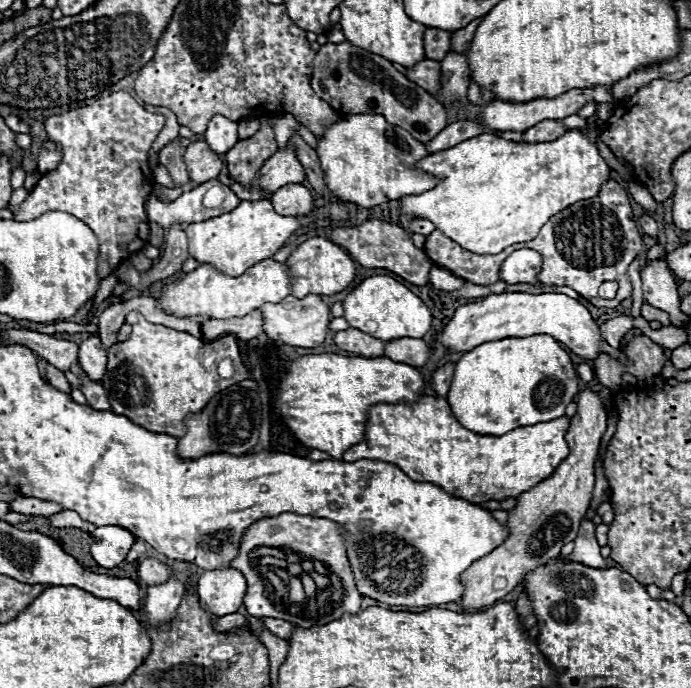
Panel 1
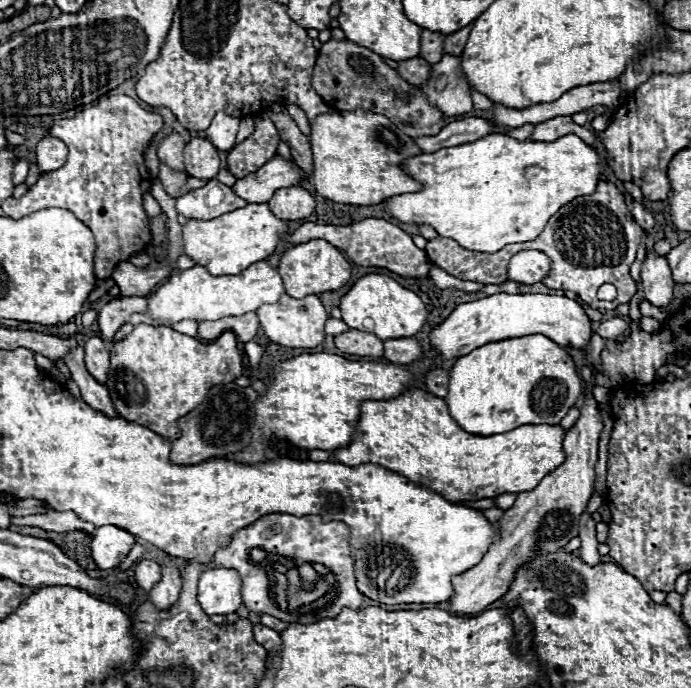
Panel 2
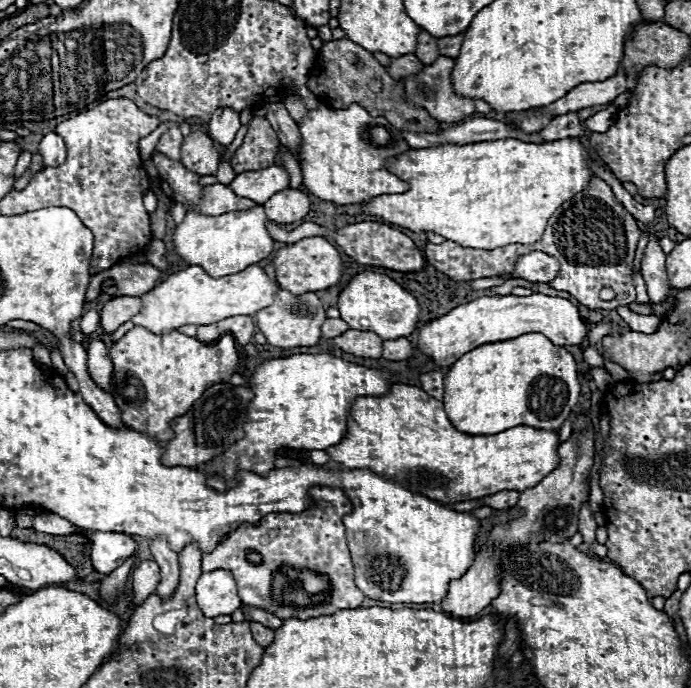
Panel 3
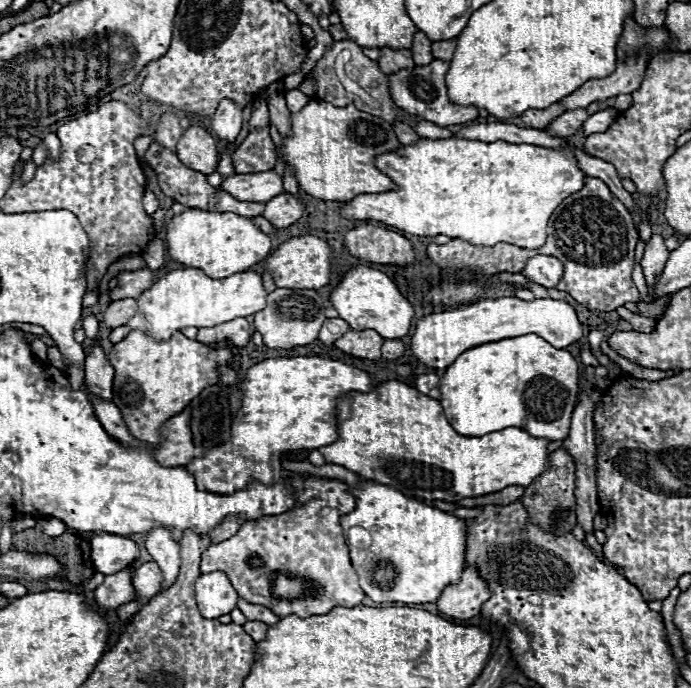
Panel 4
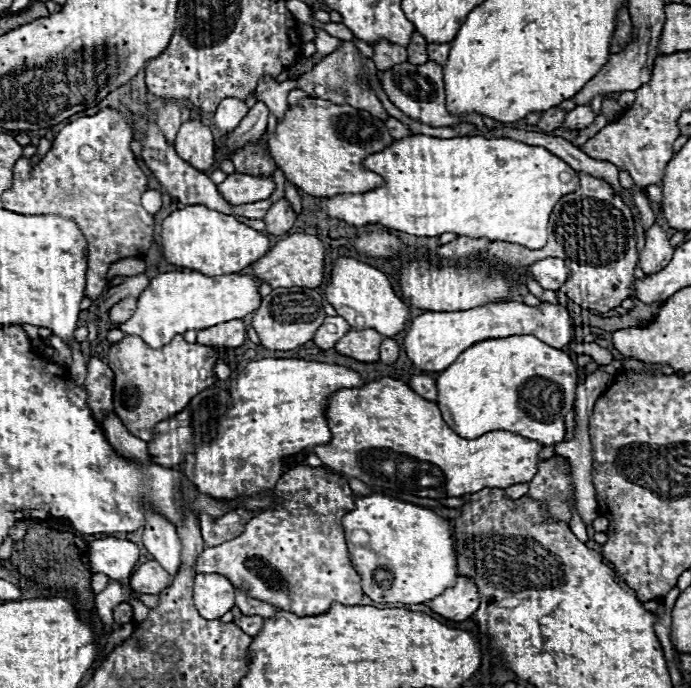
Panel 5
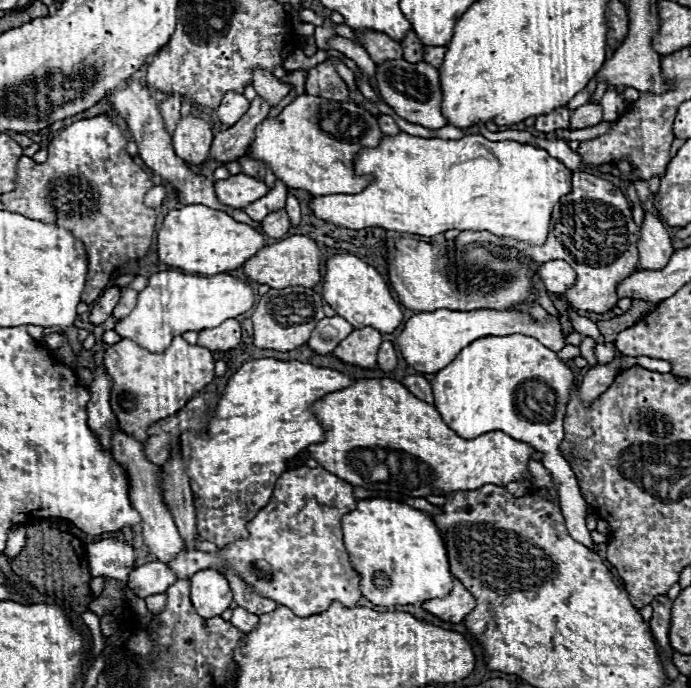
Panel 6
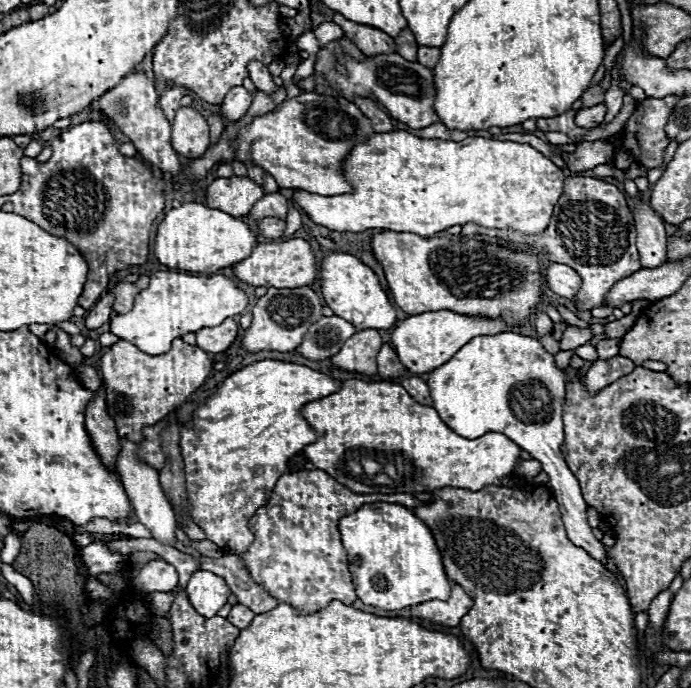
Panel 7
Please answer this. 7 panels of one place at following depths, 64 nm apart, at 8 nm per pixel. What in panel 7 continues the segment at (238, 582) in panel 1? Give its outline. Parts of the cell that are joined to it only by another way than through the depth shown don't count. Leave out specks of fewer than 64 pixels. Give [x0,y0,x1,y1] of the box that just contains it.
[186,570,230,618]

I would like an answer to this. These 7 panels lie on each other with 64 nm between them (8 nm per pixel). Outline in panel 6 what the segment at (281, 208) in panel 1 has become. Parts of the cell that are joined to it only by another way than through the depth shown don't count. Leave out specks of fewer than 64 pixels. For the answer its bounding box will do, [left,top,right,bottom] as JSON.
[262,210,290,238]

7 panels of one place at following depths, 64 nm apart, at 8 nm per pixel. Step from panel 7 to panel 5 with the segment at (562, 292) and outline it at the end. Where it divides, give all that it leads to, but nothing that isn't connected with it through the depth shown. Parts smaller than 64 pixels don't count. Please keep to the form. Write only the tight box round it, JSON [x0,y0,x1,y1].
[528,258,570,290]

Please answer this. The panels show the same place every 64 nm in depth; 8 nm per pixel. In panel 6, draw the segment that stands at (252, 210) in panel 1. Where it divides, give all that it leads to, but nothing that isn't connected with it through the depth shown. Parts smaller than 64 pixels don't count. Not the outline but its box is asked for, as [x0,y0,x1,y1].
[158,204,266,276]

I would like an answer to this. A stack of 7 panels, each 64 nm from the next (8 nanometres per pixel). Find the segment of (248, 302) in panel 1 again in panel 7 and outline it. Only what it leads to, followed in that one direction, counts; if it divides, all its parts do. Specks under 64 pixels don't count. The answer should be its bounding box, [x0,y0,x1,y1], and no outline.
[110,272,248,356]

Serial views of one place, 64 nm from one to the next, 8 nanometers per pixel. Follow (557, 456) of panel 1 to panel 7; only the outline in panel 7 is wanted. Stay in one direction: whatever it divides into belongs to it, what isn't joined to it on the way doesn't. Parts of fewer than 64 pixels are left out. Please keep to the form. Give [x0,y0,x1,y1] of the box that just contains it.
[302,380,522,494]

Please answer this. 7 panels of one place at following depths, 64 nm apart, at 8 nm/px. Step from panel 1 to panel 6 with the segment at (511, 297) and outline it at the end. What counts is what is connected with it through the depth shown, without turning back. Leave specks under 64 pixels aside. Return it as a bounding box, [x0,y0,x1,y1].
[398,308,566,374]

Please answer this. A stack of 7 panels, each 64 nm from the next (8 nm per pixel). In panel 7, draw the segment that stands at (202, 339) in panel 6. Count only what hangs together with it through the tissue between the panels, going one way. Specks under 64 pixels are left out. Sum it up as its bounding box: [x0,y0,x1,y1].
[196,318,238,352]

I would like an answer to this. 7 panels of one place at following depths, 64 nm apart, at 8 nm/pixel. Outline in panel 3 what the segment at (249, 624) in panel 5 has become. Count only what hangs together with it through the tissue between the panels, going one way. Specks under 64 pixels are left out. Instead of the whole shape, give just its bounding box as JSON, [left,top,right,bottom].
[250,622,274,648]

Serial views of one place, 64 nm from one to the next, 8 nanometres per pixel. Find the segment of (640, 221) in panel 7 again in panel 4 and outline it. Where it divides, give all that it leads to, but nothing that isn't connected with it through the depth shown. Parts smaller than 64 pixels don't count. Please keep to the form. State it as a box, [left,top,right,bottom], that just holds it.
[640,234,670,288]

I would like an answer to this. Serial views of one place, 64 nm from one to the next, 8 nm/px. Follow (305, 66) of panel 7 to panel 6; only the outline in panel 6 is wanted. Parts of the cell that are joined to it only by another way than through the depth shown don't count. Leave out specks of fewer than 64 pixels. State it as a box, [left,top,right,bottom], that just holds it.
[286,70,308,96]

